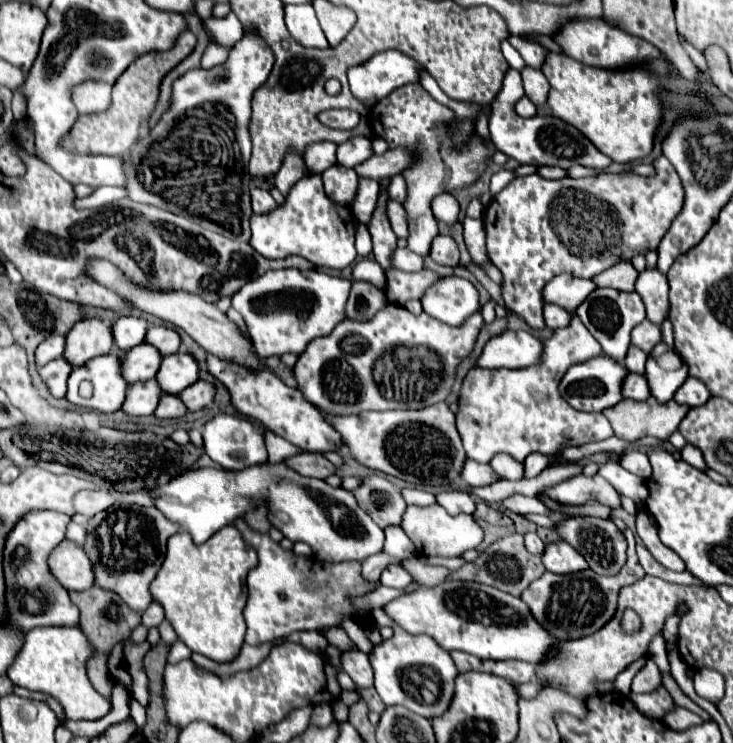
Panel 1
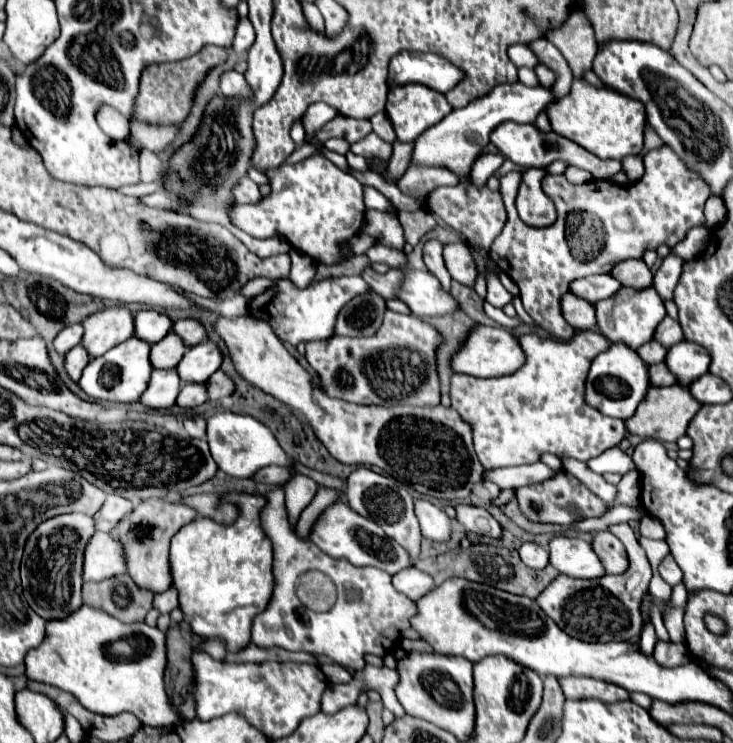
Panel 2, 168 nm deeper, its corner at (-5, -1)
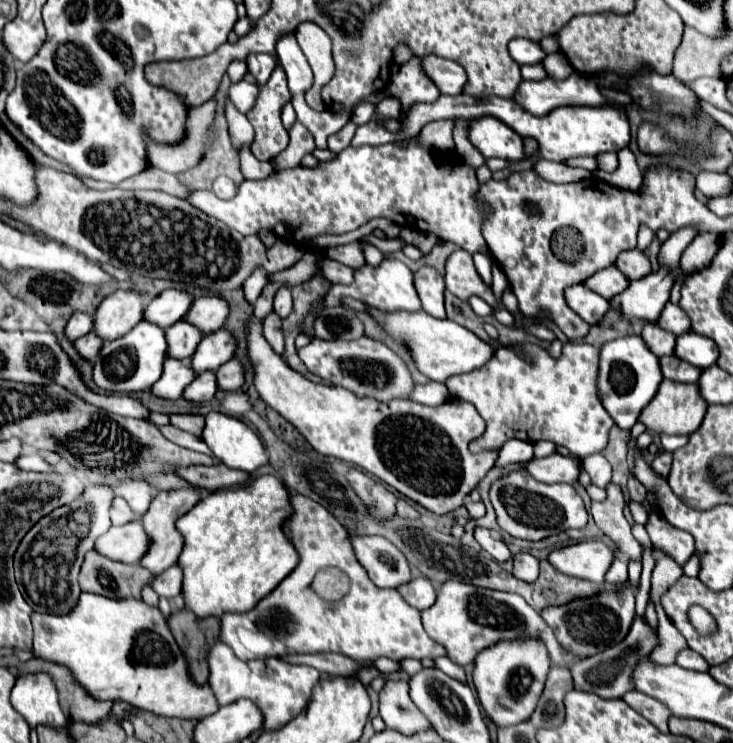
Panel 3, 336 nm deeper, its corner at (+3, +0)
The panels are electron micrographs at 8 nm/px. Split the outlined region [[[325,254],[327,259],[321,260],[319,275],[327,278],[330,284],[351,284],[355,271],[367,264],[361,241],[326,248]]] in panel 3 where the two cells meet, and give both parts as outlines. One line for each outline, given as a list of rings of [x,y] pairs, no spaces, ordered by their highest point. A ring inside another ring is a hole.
[[[361,241],[326,248],[325,254],[327,259],[336,260],[338,263],[345,264],[346,267],[354,268],[354,271],[367,264],[365,257],[363,257],[363,245]]]
[[[321,260],[319,275],[329,280],[330,284],[351,284],[354,282],[354,268],[346,267],[345,264],[338,263],[336,260]]]

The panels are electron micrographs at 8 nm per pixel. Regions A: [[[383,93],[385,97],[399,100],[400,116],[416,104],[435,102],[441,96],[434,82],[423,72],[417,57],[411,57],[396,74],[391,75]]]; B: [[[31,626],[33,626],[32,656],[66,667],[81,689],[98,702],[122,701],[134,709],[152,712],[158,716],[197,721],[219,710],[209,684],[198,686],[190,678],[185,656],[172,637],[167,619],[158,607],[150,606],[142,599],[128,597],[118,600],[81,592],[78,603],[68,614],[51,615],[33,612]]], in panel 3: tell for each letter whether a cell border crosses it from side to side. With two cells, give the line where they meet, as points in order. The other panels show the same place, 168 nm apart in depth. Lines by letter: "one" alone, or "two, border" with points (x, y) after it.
A: one
B: one

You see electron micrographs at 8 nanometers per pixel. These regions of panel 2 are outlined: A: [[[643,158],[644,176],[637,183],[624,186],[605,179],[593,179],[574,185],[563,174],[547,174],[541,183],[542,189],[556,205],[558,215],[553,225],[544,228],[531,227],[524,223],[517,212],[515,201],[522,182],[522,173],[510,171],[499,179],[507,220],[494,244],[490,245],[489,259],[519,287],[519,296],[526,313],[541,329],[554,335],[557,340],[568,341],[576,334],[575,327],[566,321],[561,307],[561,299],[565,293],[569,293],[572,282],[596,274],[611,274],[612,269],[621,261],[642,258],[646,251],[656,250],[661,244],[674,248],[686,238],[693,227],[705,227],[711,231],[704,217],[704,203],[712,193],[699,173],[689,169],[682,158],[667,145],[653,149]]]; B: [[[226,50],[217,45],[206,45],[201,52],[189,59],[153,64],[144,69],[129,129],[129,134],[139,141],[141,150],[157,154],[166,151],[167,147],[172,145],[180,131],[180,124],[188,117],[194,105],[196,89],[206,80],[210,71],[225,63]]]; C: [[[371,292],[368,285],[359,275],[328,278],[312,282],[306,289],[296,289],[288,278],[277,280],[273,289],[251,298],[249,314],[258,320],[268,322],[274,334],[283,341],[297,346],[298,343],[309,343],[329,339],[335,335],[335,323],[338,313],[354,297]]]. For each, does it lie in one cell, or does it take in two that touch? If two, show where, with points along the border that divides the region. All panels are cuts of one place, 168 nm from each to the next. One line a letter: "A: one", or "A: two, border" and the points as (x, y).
A: one
B: two, border (132, 120), (142, 120), (152, 124), (179, 124)
C: one

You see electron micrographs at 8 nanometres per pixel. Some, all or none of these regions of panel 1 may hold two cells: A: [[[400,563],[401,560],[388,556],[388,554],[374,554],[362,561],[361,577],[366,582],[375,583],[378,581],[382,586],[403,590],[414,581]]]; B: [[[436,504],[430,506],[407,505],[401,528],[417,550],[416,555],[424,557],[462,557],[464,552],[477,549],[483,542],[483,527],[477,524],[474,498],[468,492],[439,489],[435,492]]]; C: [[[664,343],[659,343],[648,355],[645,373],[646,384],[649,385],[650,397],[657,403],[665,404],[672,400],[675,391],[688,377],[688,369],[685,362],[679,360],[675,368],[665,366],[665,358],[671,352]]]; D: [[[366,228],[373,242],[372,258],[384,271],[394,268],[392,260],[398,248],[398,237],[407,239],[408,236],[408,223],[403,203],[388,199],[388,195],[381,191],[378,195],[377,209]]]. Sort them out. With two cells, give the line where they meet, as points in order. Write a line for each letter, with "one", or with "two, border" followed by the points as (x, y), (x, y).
A: two, border (399, 564), (395, 562), (389, 563), (380, 572), (378, 580)
B: two, border (436, 503), (444, 507), (451, 514), (469, 513), (473, 515)
C: one
D: two, border (387, 198), (385, 201), (385, 215), (391, 229), (398, 236)

